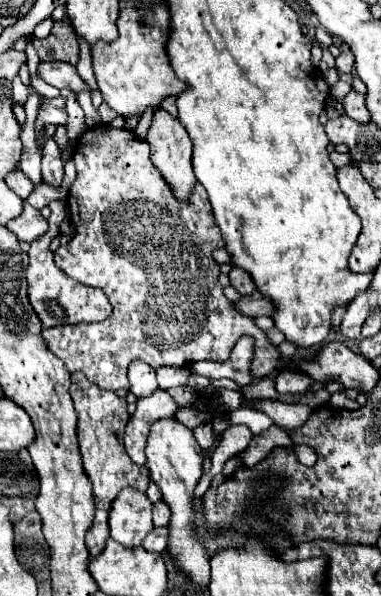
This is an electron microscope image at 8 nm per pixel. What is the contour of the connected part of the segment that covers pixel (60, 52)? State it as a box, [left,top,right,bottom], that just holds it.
[31,20,79,64]

